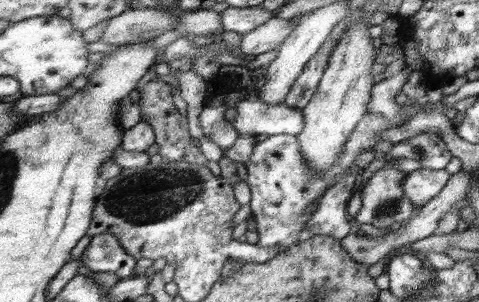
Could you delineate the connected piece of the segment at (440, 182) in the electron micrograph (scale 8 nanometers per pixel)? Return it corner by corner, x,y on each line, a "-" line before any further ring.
417,169
408,173
403,179
403,194
416,207
424,206
445,188
450,178
450,174
445,169

